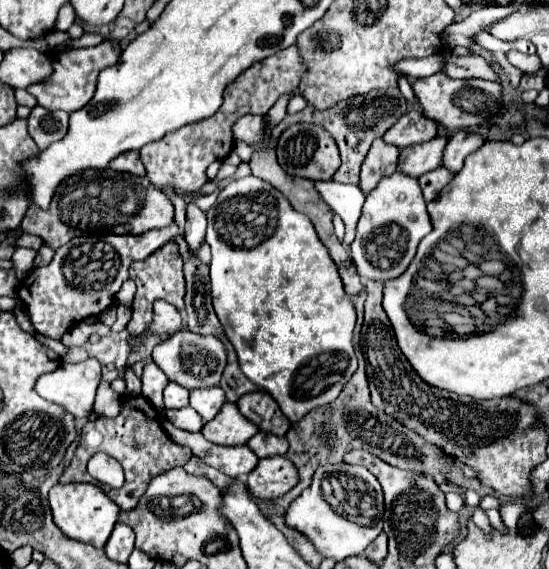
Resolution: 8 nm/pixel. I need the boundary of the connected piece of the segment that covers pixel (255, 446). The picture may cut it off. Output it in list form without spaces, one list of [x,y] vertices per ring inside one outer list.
[[[258,433],[248,441],[248,447],[260,457],[272,457],[272,455],[286,455],[288,441],[284,437],[276,437],[272,433]]]

